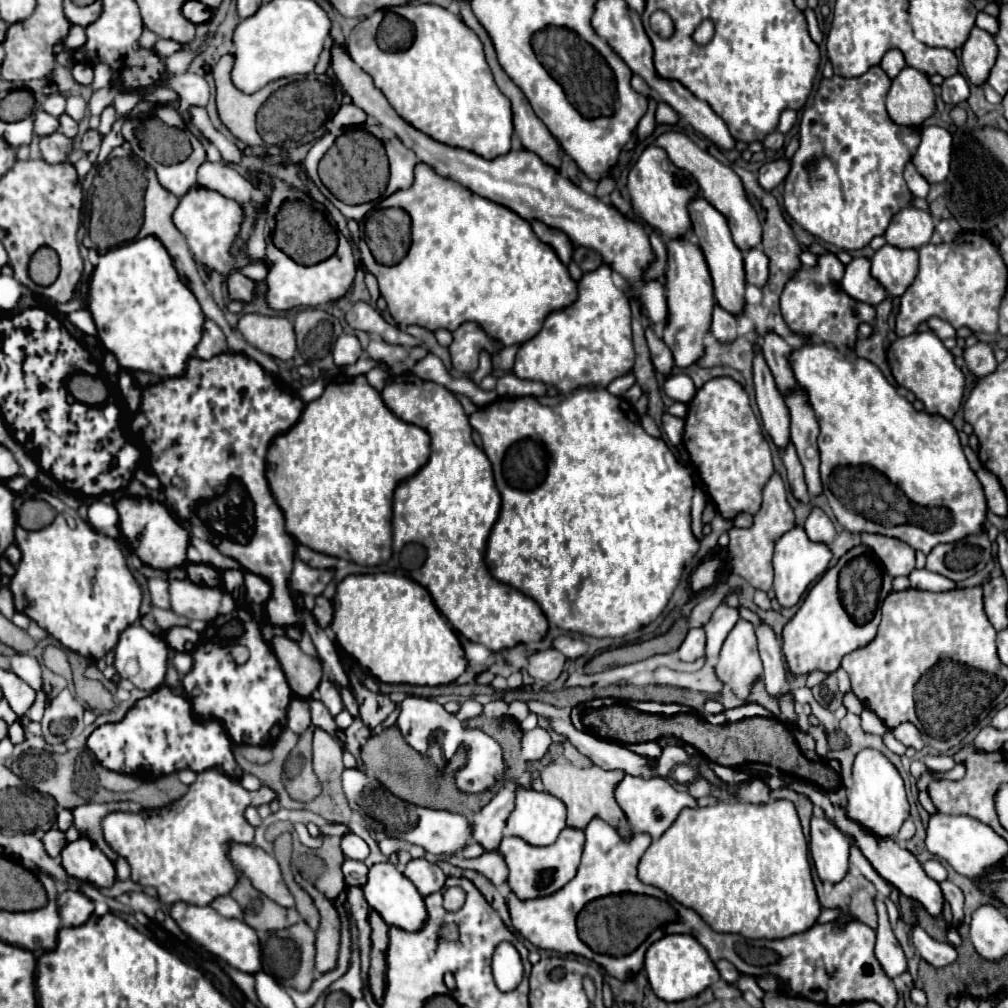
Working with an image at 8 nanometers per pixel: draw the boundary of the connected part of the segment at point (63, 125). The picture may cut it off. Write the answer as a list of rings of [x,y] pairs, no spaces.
[[[63,114],[59,118],[59,132],[63,132],[69,138],[75,138],[75,134],[77,134],[77,122],[69,114]]]

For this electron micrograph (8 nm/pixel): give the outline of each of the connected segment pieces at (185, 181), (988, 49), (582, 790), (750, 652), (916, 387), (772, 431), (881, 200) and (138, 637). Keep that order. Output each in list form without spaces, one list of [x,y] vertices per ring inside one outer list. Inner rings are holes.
[[[189,136],[191,142],[191,154],[187,156],[187,160],[179,162],[179,164],[159,164],[153,158],[145,156],[145,160],[153,166],[153,170],[157,172],[157,178],[161,182],[163,188],[167,188],[169,192],[173,192],[175,196],[183,196],[189,188],[195,186],[195,174],[197,168],[207,160],[206,152],[202,143],[195,138]]]
[[[973,28],[969,40],[961,48],[961,62],[971,84],[983,86],[997,60],[997,44],[993,36],[981,28]]]
[[[553,762],[539,772],[539,778],[545,786],[545,792],[557,796],[567,806],[567,826],[585,828],[591,822],[593,816],[599,816],[605,822],[609,822],[613,828],[617,828],[623,838],[627,838],[627,836],[631,836],[633,830],[627,824],[625,814],[621,812],[621,808],[619,808],[619,804],[615,802],[615,796],[613,796],[615,784],[623,776],[625,776],[625,772],[621,772],[621,770],[603,770],[603,768],[597,768],[597,766],[579,768],[579,766],[569,764],[569,762],[563,762],[563,764]]]
[[[739,620],[723,642],[717,660],[717,678],[727,684],[735,696],[747,698],[755,680],[761,674],[761,658],[757,652],[755,626],[747,620]]]
[[[925,330],[903,338],[895,338],[887,350],[887,364],[897,384],[911,390],[925,404],[925,410],[929,414],[941,414],[943,418],[951,420],[953,414],[959,410],[959,404],[963,400],[965,376],[955,366],[951,352],[933,332]]]
[[[755,346],[755,360],[753,360],[753,374],[755,374],[755,392],[757,392],[757,406],[763,418],[763,426],[769,432],[771,440],[779,450],[785,450],[791,442],[789,432],[789,410],[785,398],[775,386],[773,374],[763,360],[761,348]]]
[[[877,66],[869,68],[857,78],[823,78],[813,104],[803,112],[799,126],[801,146],[791,158],[793,164],[785,178],[785,210],[791,214],[791,218],[813,236],[847,252],[863,250],[875,236],[883,236],[891,218],[913,202],[913,194],[905,184],[903,170],[919,146],[921,132],[915,128],[897,126],[887,116],[885,96],[889,86],[889,76]]]
[[[133,624],[127,630],[123,630],[115,648],[113,648],[113,652],[115,652],[115,664],[113,666],[115,666],[115,670],[121,678],[131,680],[137,688],[149,690],[149,692],[157,690],[163,684],[165,670],[167,670],[169,648],[159,636],[147,632],[141,624]]]

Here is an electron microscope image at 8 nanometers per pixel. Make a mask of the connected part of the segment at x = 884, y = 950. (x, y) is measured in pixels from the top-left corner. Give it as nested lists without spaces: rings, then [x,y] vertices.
[[[875,896],[875,908],[879,914],[879,928],[877,928],[877,944],[875,944],[875,956],[881,962],[885,974],[889,978],[895,978],[907,970],[907,958],[891,930],[887,906],[881,896]]]

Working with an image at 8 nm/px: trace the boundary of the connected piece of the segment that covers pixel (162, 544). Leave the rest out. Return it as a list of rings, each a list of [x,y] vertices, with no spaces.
[[[121,498],[115,502],[119,512],[119,530],[131,544],[133,552],[139,560],[157,570],[169,570],[175,566],[183,566],[189,546],[189,534],[183,530],[181,524],[175,520],[171,511],[159,502],[151,502],[147,498]]]

